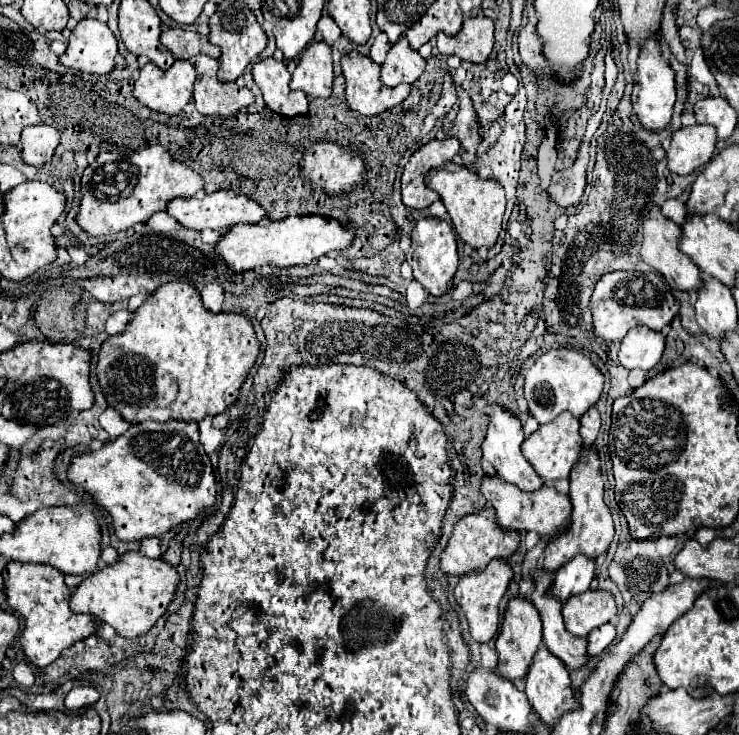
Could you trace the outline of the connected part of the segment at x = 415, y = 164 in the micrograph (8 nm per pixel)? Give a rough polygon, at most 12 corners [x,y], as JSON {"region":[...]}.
{"region":[[456,137],[428,141],[402,173],[402,201],[426,209],[438,193],[424,185],[430,169],[458,155]]}

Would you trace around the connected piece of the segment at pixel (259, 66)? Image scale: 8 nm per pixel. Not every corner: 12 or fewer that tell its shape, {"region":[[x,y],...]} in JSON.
{"region":[[276,59],[252,67],[266,105],[284,117],[308,113],[308,97],[290,91]]}

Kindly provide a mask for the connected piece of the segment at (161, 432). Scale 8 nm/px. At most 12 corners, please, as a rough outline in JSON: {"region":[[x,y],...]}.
{"region":[[136,423],[68,479],[120,541],[216,501],[196,423]]}

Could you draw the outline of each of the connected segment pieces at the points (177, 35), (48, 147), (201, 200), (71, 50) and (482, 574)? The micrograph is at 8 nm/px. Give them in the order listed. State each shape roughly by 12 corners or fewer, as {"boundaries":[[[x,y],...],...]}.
{"boundaries":[[[182,27],[160,35],[174,59],[192,59],[198,53],[220,57],[220,47],[198,31]],[[50,125],[22,131],[22,161],[48,163],[60,143]],[[234,191],[178,197],[166,205],[182,227],[226,231],[266,211]],[[82,19],[60,63],[104,75],[118,45],[110,27]],[[506,559],[460,577],[456,601],[476,641],[500,627],[500,601],[514,577]]]}

